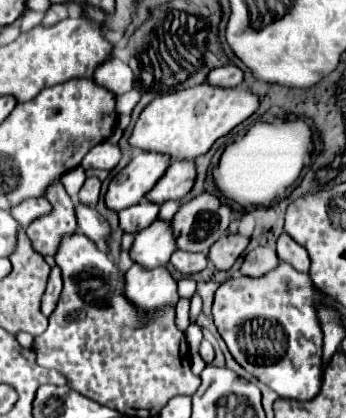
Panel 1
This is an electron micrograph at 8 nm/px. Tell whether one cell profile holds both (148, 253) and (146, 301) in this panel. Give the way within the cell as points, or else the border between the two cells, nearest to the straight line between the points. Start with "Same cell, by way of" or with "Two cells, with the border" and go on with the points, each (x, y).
Two cells, with the border (135, 263), (144, 265), (146, 268), (149, 269), (159, 268), (160, 266), (169, 266)

